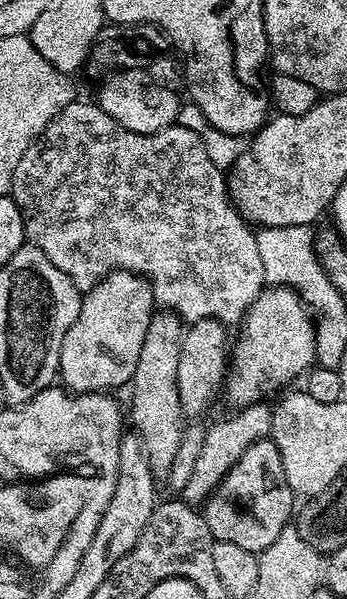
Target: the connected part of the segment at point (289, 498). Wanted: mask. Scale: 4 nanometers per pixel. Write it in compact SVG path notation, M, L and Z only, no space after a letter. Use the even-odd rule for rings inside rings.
M273 439L257 440L228 470L204 505L204 515L215 540L233 542L243 550L260 553L291 523L296 512L296 493L284 478L284 462Z

